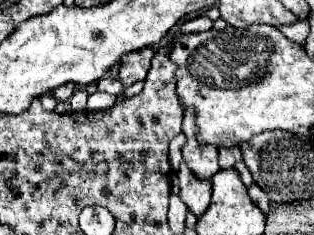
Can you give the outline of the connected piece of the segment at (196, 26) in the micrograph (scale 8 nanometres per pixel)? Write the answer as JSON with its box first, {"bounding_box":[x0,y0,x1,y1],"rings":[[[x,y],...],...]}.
{"bounding_box":[181,16,213,34],"rings":[[[197,16],[197,18],[193,18],[193,20],[187,20],[187,22],[183,22],[183,26],[181,26],[181,32],[183,34],[193,34],[193,32],[203,32],[203,30],[211,30],[213,28],[213,22],[209,20],[209,16]]]}

